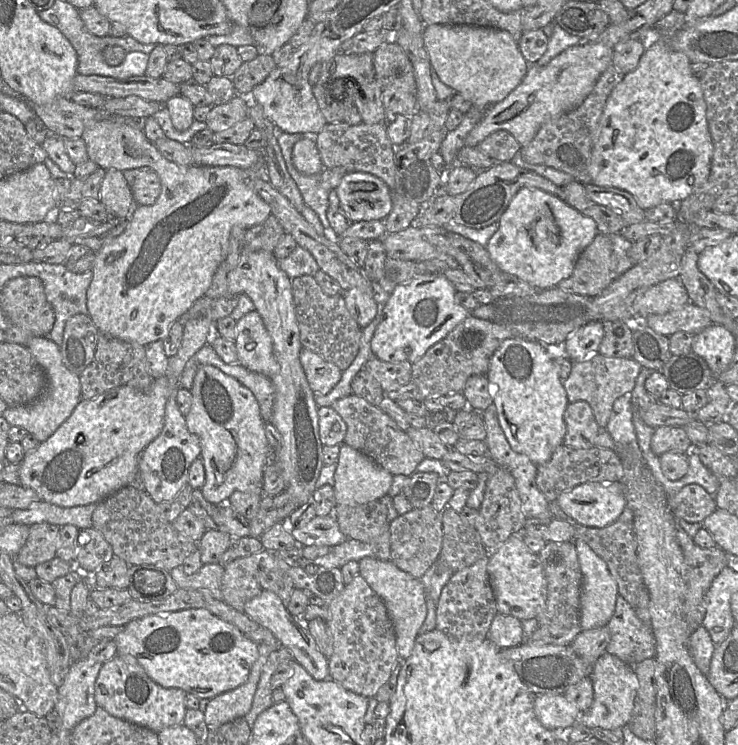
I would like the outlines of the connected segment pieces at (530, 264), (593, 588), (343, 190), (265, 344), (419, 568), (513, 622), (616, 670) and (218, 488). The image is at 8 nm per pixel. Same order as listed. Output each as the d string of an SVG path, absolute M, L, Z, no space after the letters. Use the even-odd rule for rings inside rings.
M528 187L521 188L514 195L498 223L498 230L486 246L491 259L502 272L544 290L557 287L560 281L571 276L579 255L599 233L592 218L583 215L555 195Z
M573 540L582 572L580 595L582 630L606 626L616 605L617 583L610 574L606 562L587 543Z
M347 173L335 190L340 208L353 223L384 220L392 211L391 190L370 173Z
M251 311L237 321L235 346L239 365L268 378L279 372L272 339L257 311Z
M431 503L424 508L413 508L411 511L399 515L390 523L390 533L390 561L411 576L421 579L424 573L436 562L442 549L442 512L435 510Z
M497 613L491 622L487 639L499 650L523 643L521 620L511 615Z
M604 652L593 665L590 678L593 682L594 699L591 707L578 718L589 729L600 727L603 729L622 728L628 724L634 704L636 702L639 682L630 666L617 656Z
M200 365L194 377L192 388L192 404L189 413L186 416L188 431L195 434L201 442L201 455L205 467L205 483L201 489L204 498L214 505L223 505L228 502L229 497L235 491L249 491L252 489L261 489L263 485L264 468L270 462L270 446L265 435L265 423L262 419L260 408L252 392L242 385L235 378L223 373L221 370L212 365Z

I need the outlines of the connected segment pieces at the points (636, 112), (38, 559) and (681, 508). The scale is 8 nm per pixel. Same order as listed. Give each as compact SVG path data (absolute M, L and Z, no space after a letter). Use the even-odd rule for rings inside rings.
M652 36L638 66L623 76L606 101L593 142L591 184L627 191L645 211L662 203L679 205L705 184L713 141L700 80L692 73L691 63L687 55L672 49L665 38Z
M50 523L30 526L26 543L15 559L22 565L35 568L56 557L60 527Z
M698 484L683 486L674 496L669 496L668 501L674 516L690 523L702 523L718 508L714 495Z

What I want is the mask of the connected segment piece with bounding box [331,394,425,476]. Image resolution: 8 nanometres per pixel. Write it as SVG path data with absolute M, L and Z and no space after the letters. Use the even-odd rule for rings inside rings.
M350 394L334 402L331 407L339 414L347 426L343 444L363 453L393 476L412 475L416 467L425 458L406 432L402 431L378 406L374 406L365 399Z

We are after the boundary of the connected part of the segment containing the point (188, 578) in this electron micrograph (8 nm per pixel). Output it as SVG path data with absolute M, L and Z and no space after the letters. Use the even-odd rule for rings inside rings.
M219 564L203 565L195 574L185 574L183 567L178 566L170 570L170 575L179 588L206 589L211 595L223 601L221 591L224 568Z

